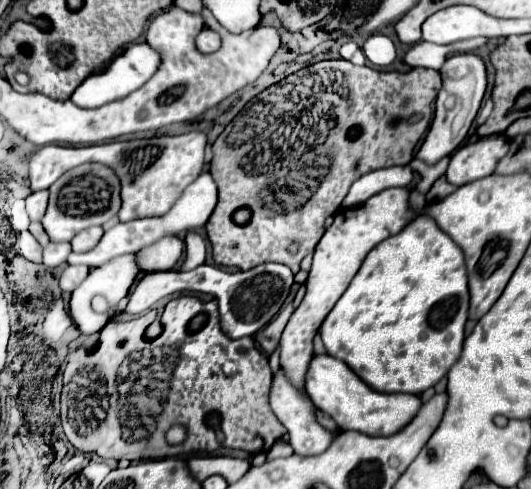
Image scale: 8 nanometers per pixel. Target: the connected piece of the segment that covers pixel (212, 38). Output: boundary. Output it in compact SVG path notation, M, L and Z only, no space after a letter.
M204 28L200 34L198 34L198 38L196 38L196 48L202 52L202 54L212 54L212 52L216 52L218 48L220 48L220 36L214 32L214 30L210 30L210 28Z

